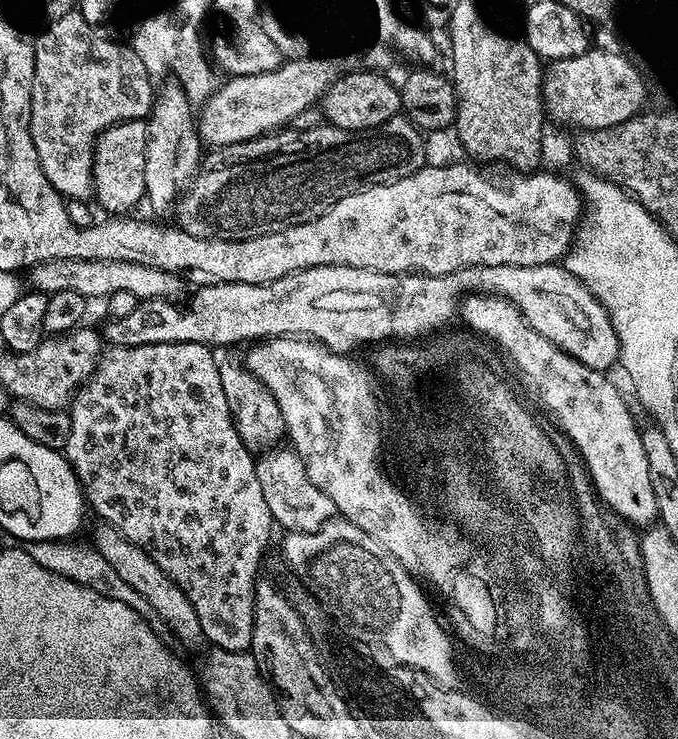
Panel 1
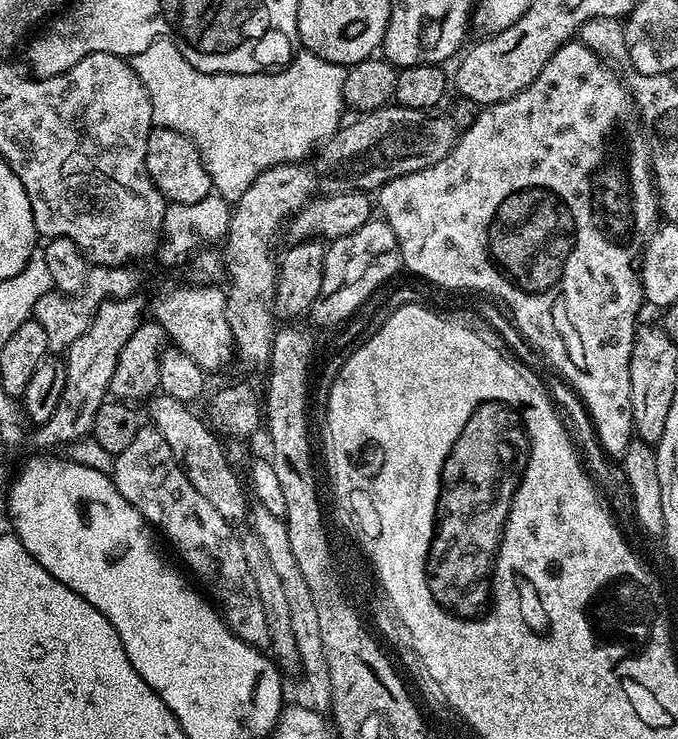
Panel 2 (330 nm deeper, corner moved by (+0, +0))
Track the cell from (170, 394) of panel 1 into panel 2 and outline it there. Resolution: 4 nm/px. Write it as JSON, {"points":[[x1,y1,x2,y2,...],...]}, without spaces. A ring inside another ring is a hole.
{"points":[[141,426,134,442,126,450,115,453,111,470,112,485,140,511,153,529,164,531,164,536,176,547,176,552,192,567,191,575,208,587,207,595,214,601,232,633,244,642,261,650,271,649,270,626,266,623,266,610,258,598,258,586,246,566,240,536,232,533,233,525,186,478,184,468,172,459,170,446,157,428]]}

